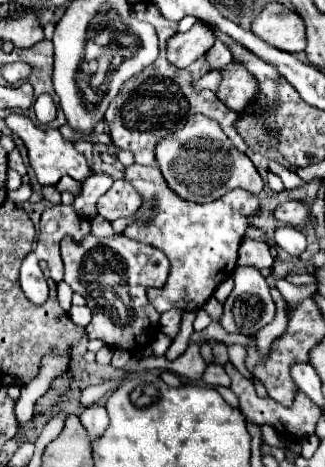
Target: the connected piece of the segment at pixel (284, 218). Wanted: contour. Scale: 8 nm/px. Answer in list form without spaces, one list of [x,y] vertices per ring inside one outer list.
[[[286,201],[284,205],[280,205],[276,211],[274,211],[276,219],[282,221],[282,223],[288,223],[288,225],[294,225],[294,227],[302,227],[308,223],[308,211],[306,211],[306,205],[302,201]]]

